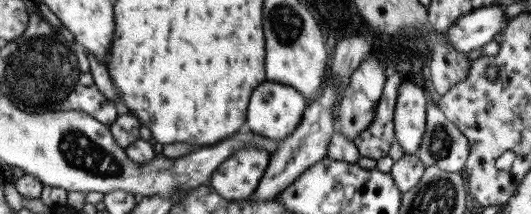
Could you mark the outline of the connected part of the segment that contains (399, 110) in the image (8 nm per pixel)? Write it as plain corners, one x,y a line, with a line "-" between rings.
401,79
393,108
394,140
403,154
416,154
425,131
426,90

